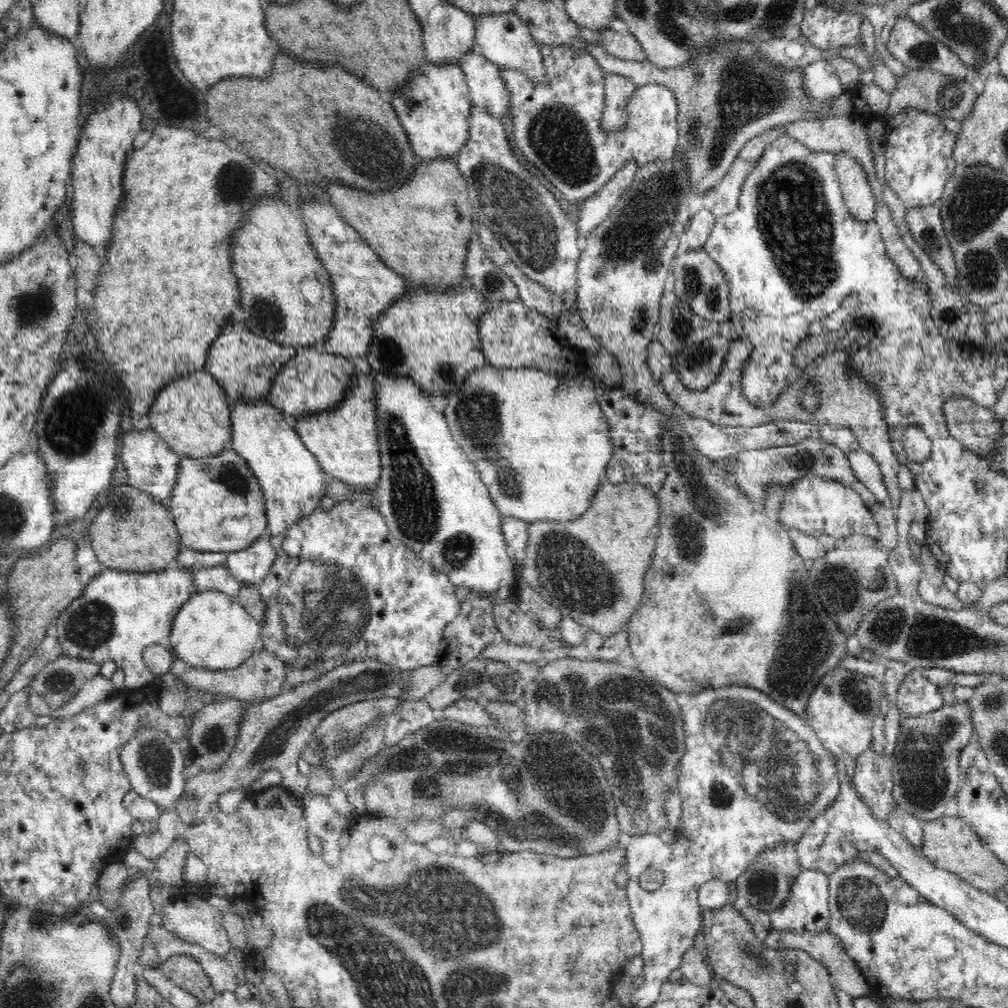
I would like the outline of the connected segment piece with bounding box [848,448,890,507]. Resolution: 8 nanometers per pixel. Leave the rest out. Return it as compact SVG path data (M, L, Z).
M862 448L850 452L848 457L850 466L861 484L874 494L880 504L889 507L890 497L888 497L884 475L874 457Z

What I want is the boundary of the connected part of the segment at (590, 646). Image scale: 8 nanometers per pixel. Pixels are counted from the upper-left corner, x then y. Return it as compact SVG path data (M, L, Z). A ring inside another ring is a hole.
M624 628L607 637L592 631L592 629L587 629L584 645L591 653L592 658L614 661L622 654L622 650L629 646L627 629Z

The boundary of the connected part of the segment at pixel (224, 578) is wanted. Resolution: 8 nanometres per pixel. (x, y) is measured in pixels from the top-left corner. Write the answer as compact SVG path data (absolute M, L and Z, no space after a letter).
M206 566L200 570L192 569L192 577L194 577L194 588L190 598L196 593L204 591L220 591L228 596L239 596L242 583L228 572L227 566Z

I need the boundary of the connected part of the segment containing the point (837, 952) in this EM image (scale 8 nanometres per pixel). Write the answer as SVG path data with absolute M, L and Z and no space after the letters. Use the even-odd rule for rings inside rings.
M770 930L768 936L763 941L764 946L771 949L802 949L808 954L811 954L816 960L820 961L822 965L828 969L832 984L847 992L853 999L857 997L864 997L870 995L871 987L866 980L866 977L861 973L859 966L853 958L846 952L843 947L842 941L836 938L832 933L827 931L818 935L810 933L796 934L787 930L776 931Z

